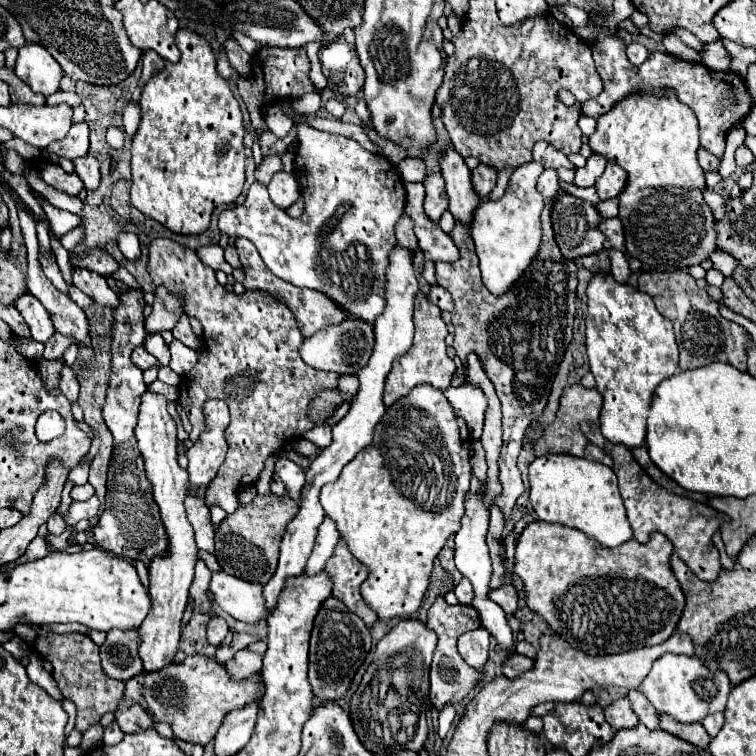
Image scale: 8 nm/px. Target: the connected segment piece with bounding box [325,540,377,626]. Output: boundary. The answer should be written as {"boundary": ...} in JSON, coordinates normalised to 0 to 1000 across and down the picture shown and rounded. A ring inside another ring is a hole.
{"boundary":[[[451,714],[440,735],[433,741],[430,757],[440,767],[440,788],[454,794],[464,810],[472,810],[472,815],[478,815],[485,828],[496,825],[499,817],[493,815],[493,810],[488,810],[488,804],[483,804],[483,796],[475,786],[478,767],[483,767],[485,762],[483,749],[456,725],[456,720],[451,720]]]}

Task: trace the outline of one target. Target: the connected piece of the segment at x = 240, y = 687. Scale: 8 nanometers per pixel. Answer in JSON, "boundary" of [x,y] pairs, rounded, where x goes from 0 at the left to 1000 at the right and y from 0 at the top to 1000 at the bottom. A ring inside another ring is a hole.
{"boundary":[[[258,865],[247,868],[237,878],[224,878],[205,889],[184,889],[165,902],[163,923],[181,929],[205,955],[221,955],[237,979],[274,984],[287,971],[292,952],[308,937],[321,937],[327,926],[340,926],[348,918],[345,894],[337,892],[332,899],[308,902],[298,889],[298,881],[282,870]]]}

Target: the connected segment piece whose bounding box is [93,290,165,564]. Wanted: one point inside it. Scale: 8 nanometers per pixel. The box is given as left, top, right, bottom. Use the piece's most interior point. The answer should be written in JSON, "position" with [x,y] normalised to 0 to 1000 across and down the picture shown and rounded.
{"position":[172,696]}

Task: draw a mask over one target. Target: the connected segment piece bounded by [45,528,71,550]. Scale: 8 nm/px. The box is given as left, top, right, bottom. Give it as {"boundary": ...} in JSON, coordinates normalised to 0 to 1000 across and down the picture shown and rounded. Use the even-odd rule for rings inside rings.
{"boundary":[[[89,698],[81,709],[73,709],[73,706],[60,706],[60,714],[65,717],[65,720],[70,720],[70,725],[75,725],[75,728],[86,728],[89,722],[91,722],[91,709],[94,709],[94,698]]]}

